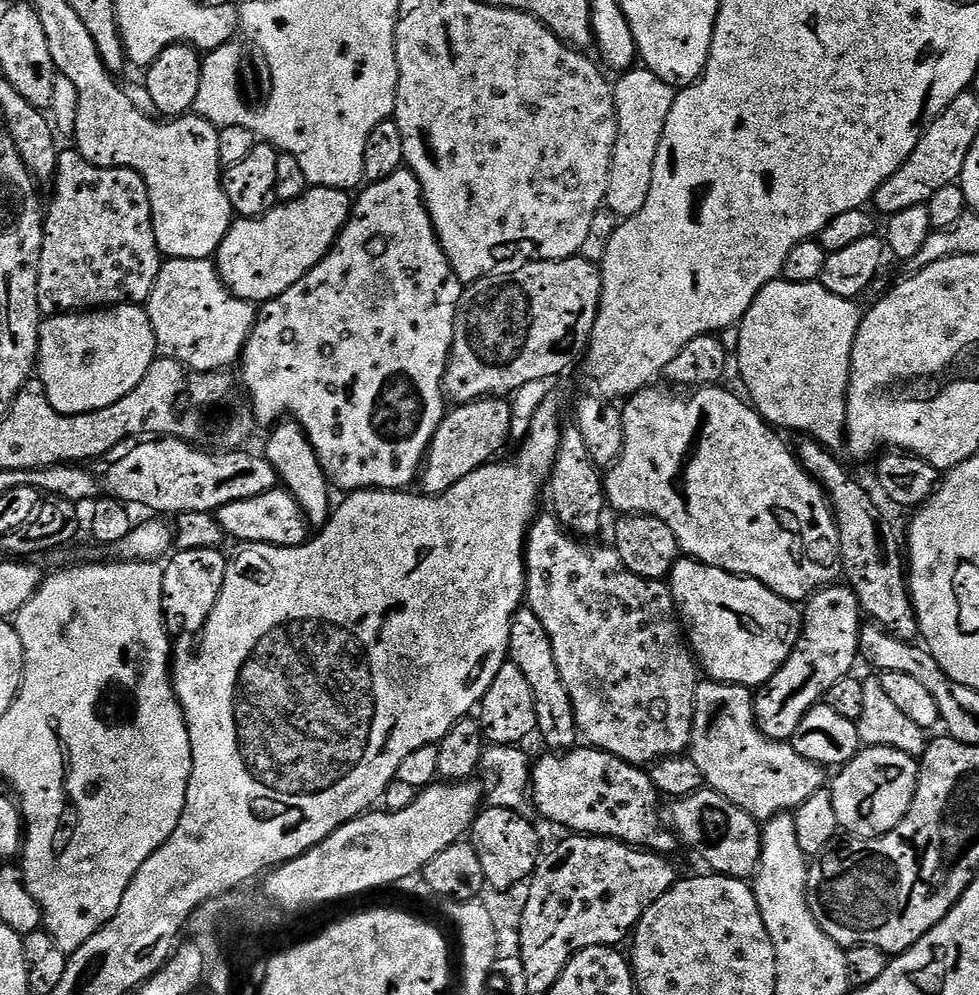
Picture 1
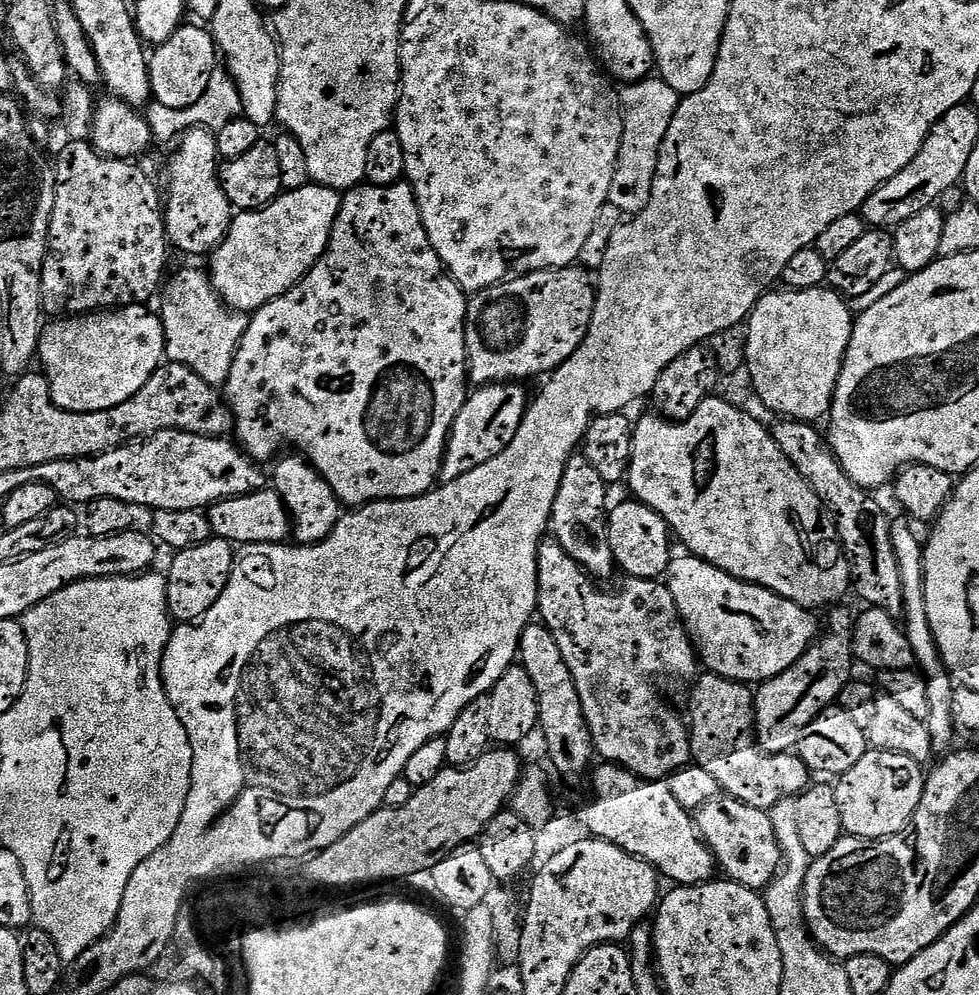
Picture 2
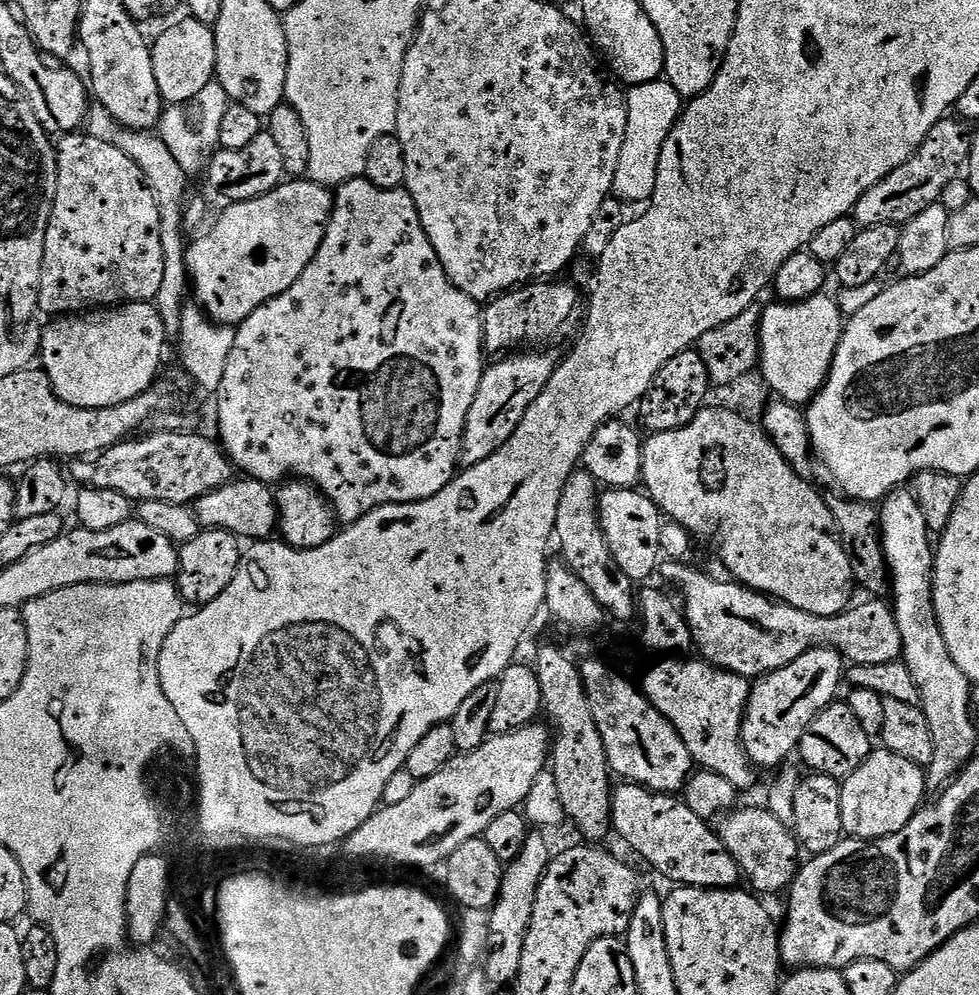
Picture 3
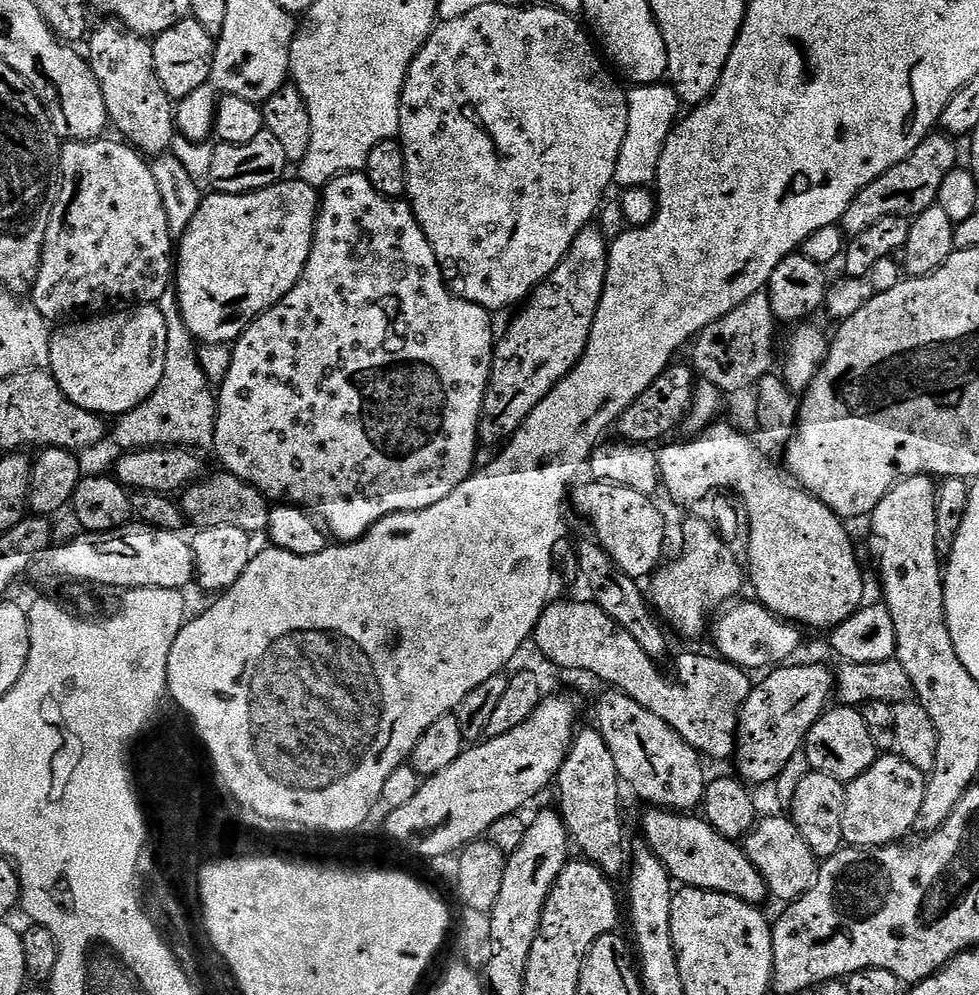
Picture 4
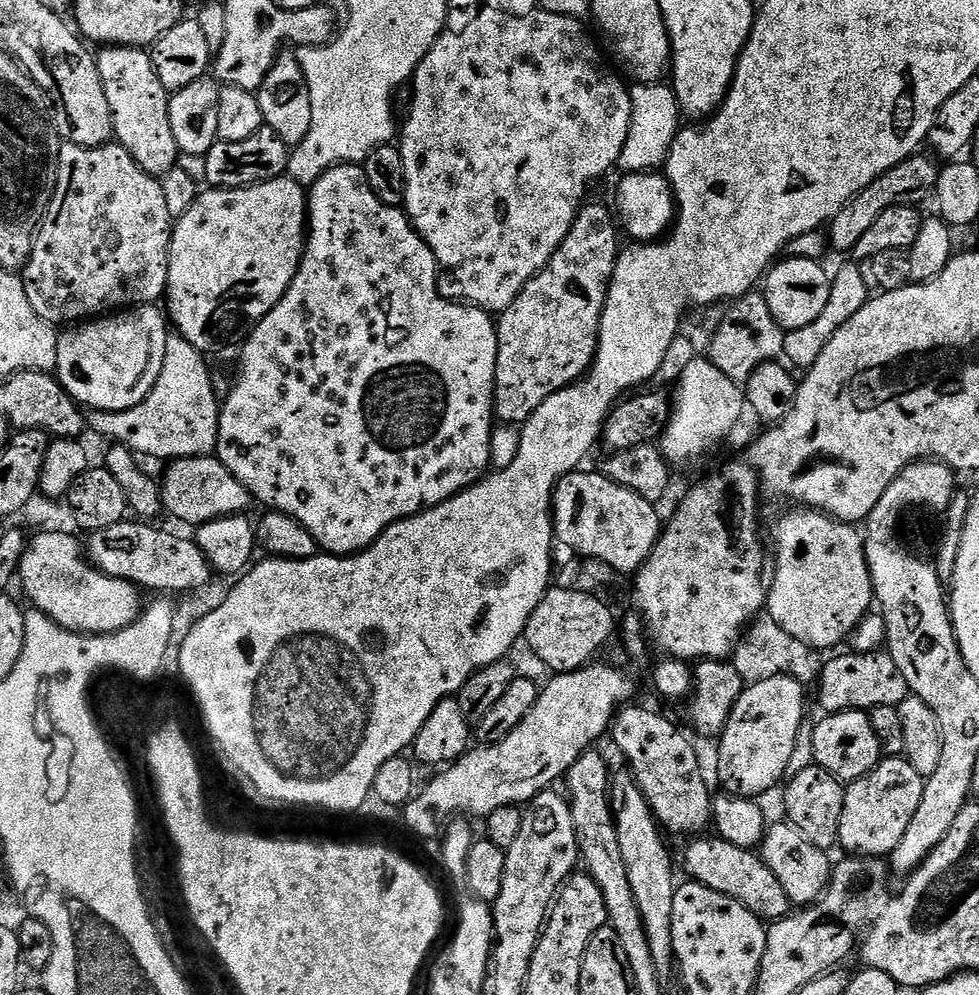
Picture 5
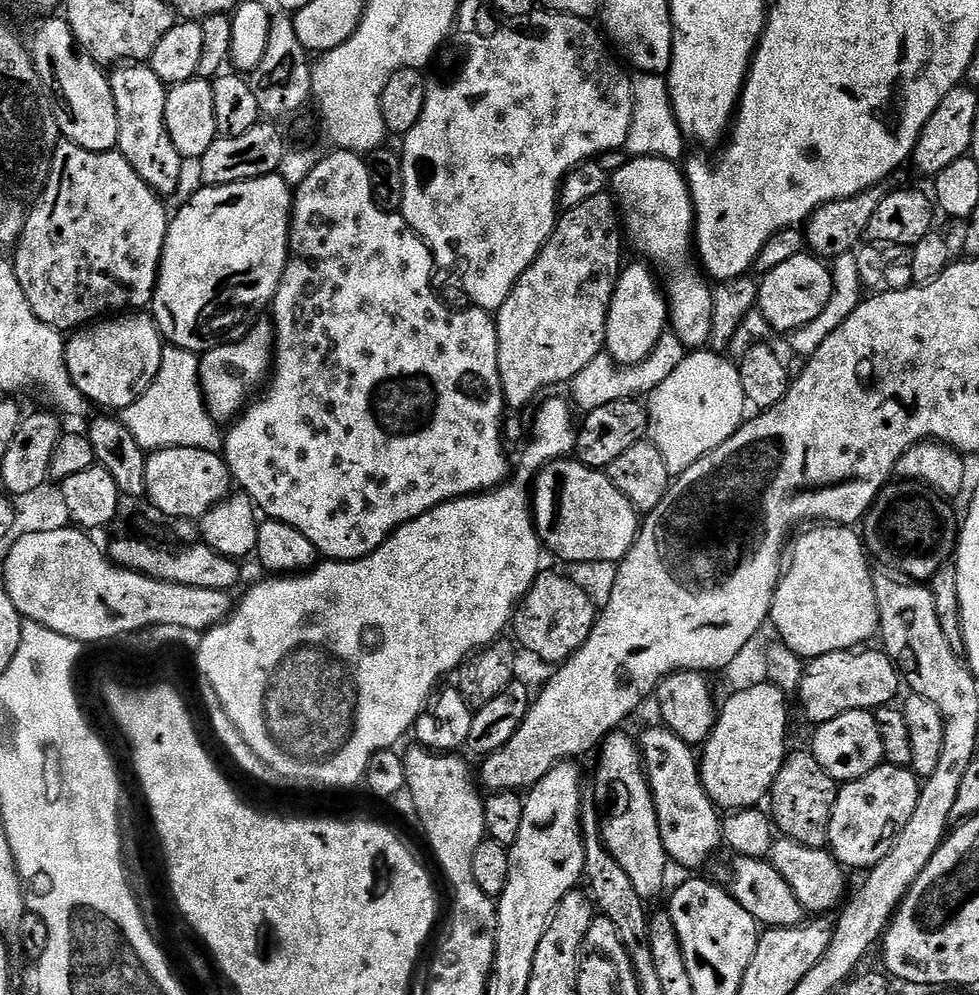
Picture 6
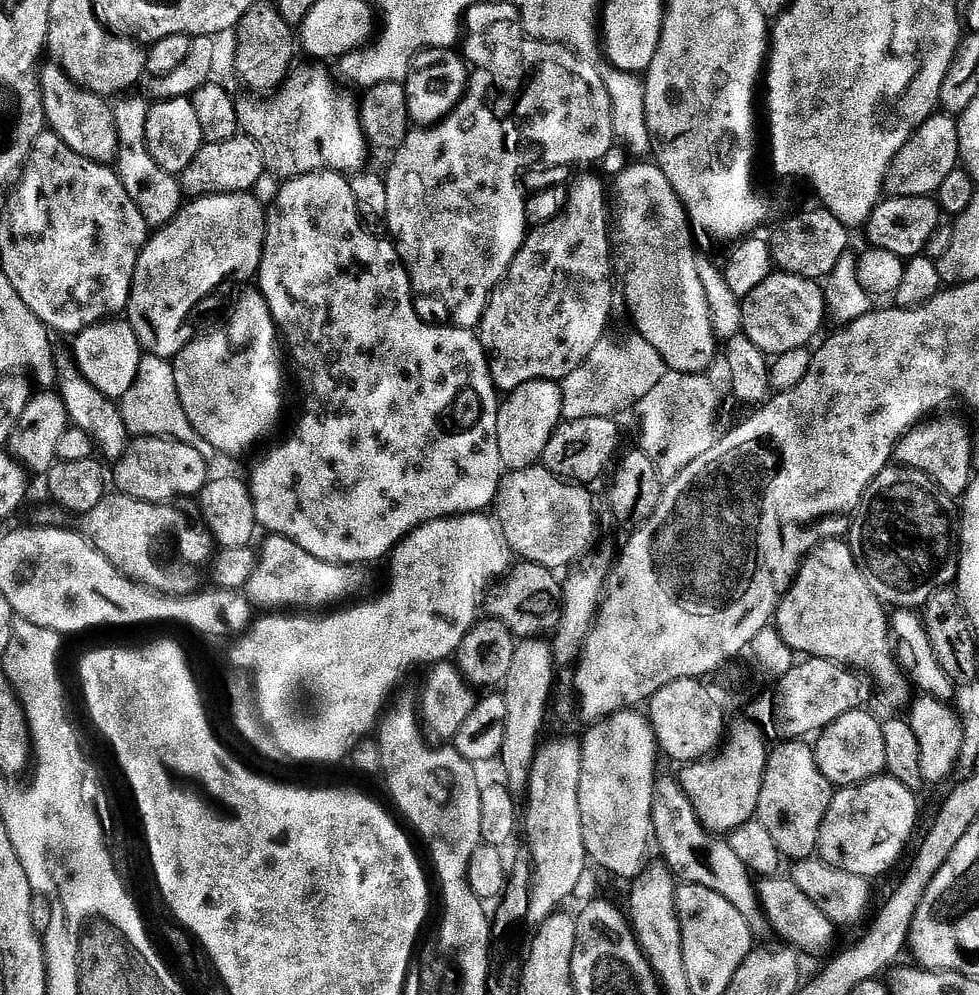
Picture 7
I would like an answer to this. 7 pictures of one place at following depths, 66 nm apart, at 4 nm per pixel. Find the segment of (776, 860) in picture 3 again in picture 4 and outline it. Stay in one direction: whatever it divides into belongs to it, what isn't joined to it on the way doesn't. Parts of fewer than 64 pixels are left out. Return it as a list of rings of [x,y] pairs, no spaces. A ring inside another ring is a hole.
[[[768,816],[765,820],[763,817],[743,841],[742,847],[756,867],[756,873],[764,879],[769,893],[780,900],[795,902],[816,885],[818,856],[799,832],[799,826],[785,816]]]

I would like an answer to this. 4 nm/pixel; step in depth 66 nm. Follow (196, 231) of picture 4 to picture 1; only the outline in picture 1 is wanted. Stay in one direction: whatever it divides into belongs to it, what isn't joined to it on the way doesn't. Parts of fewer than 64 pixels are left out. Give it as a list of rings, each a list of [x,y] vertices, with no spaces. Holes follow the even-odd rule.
[[[312,186],[297,200],[277,203],[259,218],[237,219],[214,257],[225,287],[238,299],[256,306],[277,300],[328,255],[353,203],[353,197],[343,188]]]

